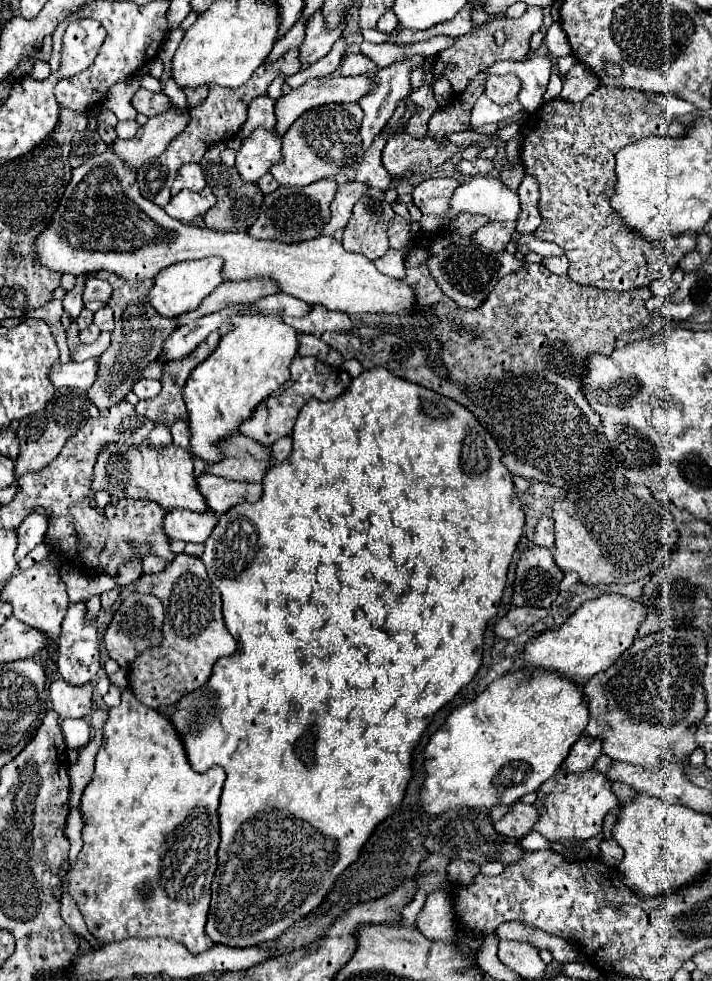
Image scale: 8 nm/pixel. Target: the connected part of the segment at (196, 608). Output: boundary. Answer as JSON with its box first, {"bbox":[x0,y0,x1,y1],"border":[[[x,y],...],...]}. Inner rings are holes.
{"bbox":[128,554,236,708],"border":[[[176,554],[174,562],[156,574],[142,574],[136,592],[154,594],[160,598],[166,614],[164,642],[154,650],[146,650],[130,664],[128,684],[134,696],[150,708],[170,708],[178,700],[202,688],[210,676],[212,666],[222,656],[236,654],[236,640],[224,626],[222,602],[218,588],[210,582],[206,566],[200,558]]]}

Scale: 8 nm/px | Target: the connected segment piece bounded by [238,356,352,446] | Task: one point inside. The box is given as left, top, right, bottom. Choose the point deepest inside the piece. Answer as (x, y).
(273, 418)

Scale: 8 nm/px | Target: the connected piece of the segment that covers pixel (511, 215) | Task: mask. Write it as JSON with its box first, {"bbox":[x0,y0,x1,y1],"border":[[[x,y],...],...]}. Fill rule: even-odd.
{"bbox":[452,176,520,220],"border":[[[476,176],[474,180],[460,184],[452,196],[452,220],[460,212],[484,214],[490,220],[516,220],[520,214],[518,192],[508,188],[500,178]]]}

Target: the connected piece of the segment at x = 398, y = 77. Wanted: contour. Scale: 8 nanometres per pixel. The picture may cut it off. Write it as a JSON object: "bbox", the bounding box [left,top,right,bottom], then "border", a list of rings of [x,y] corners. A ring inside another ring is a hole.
{"bbox":[360,56,422,148],"border":[[[412,56],[400,64],[380,68],[374,76],[374,90],[368,92],[360,104],[364,110],[362,120],[362,140],[364,148],[370,146],[374,136],[386,126],[396,110],[396,102],[406,98],[410,90],[410,70],[422,64],[422,56]]]}

